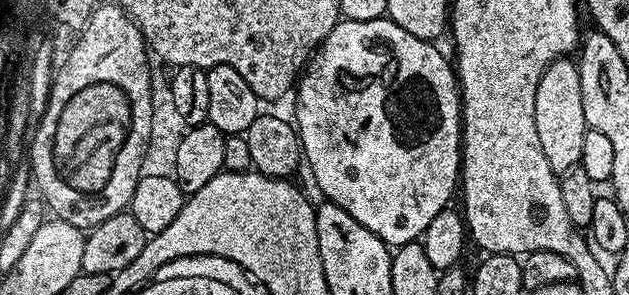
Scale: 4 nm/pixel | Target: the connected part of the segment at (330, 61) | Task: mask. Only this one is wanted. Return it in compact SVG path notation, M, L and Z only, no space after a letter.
M383 16L369 21L351 21L345 18L338 21L335 28L314 51L295 90L295 95L297 94L295 129L301 140L304 161L307 166L309 162L309 170L313 173L314 184L325 193L324 197L328 201L351 212L351 216L355 216L355 220L359 220L363 228L375 232L375 236L379 236L379 240L383 240L390 248L416 242L424 235L427 224L431 224L431 220L435 220L435 216L439 216L439 212L450 205L449 197L452 196L453 189L455 191L458 189L459 175L462 173L462 107L459 82L450 59L448 62L442 52L435 47L433 42L412 36Z

